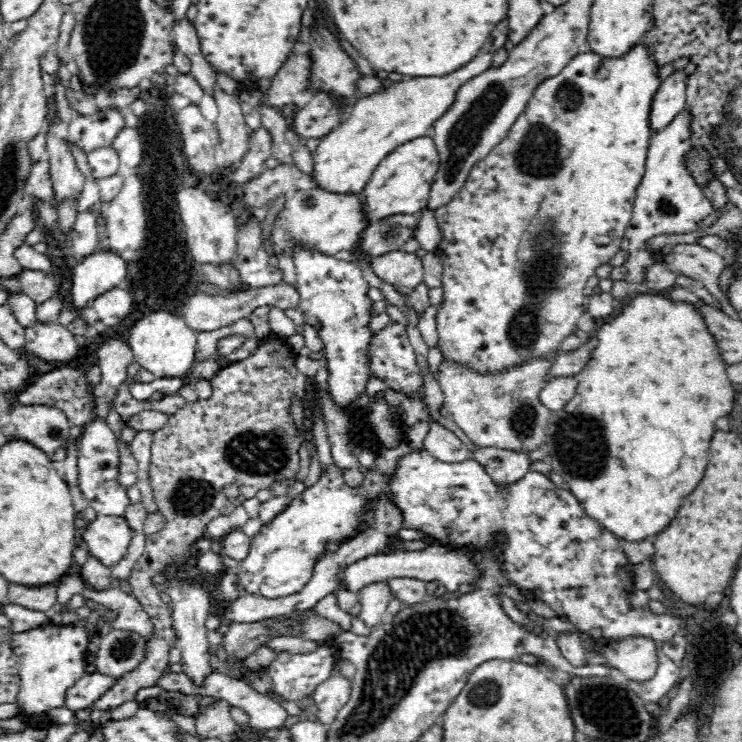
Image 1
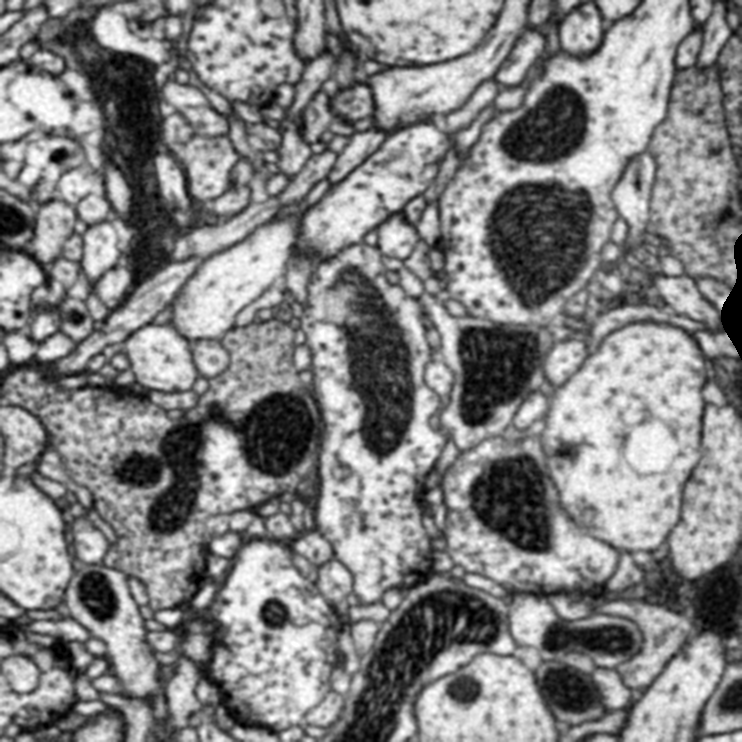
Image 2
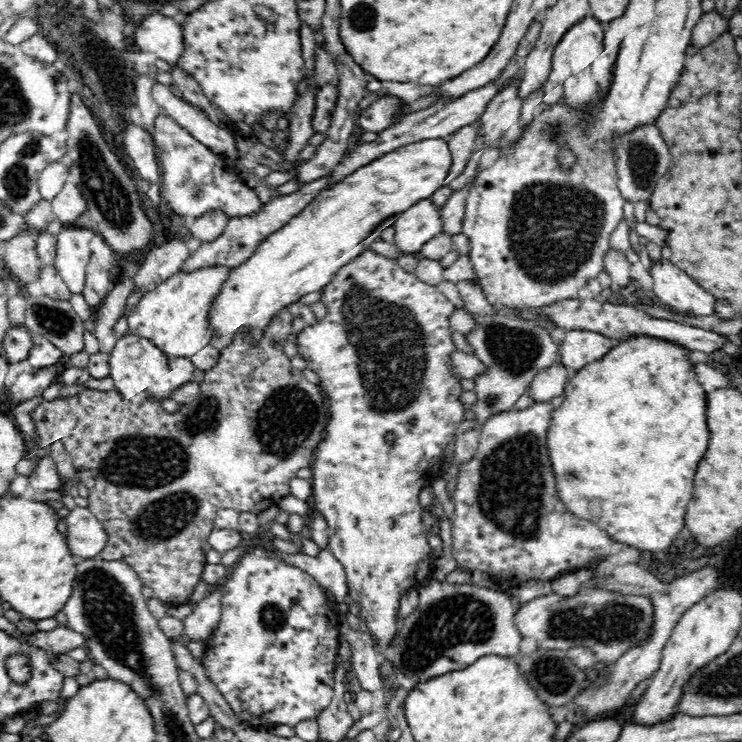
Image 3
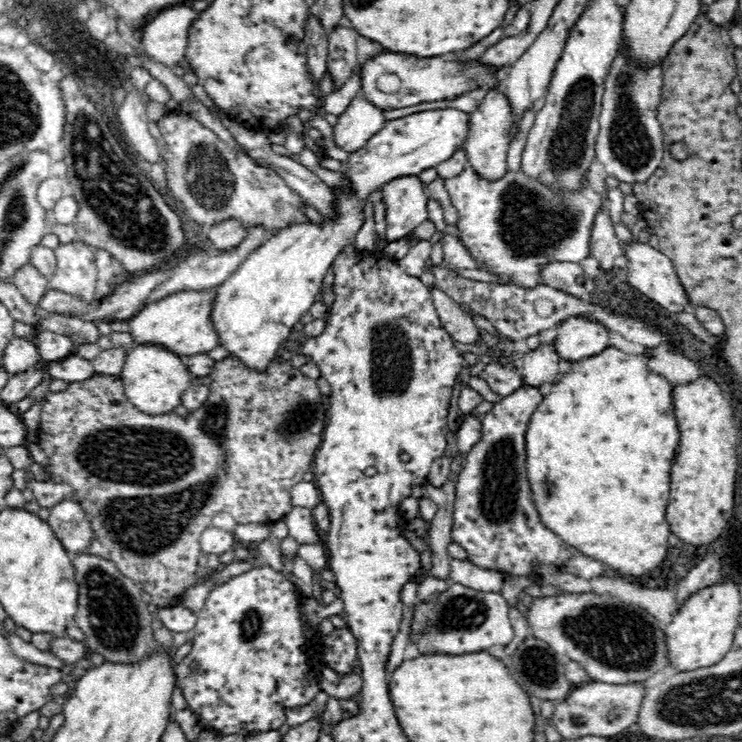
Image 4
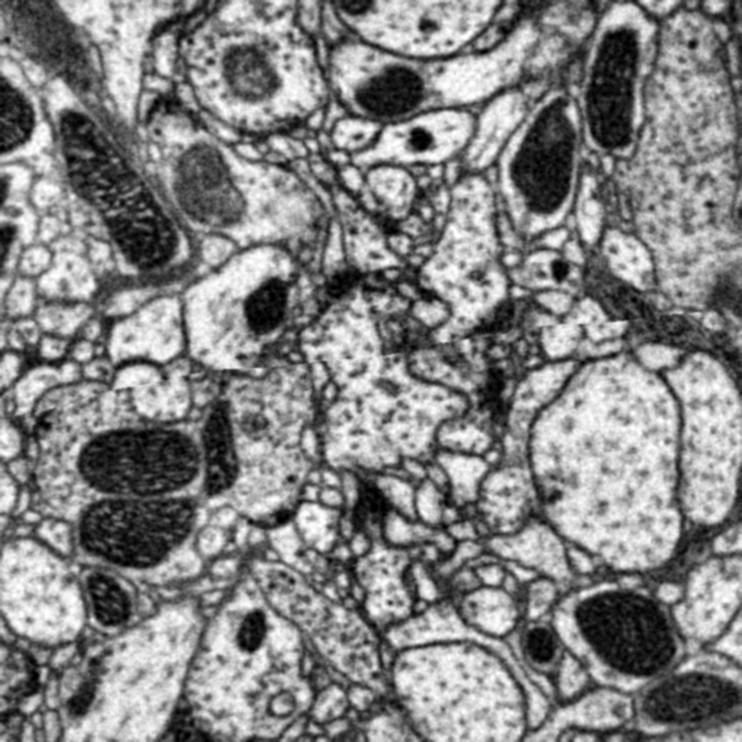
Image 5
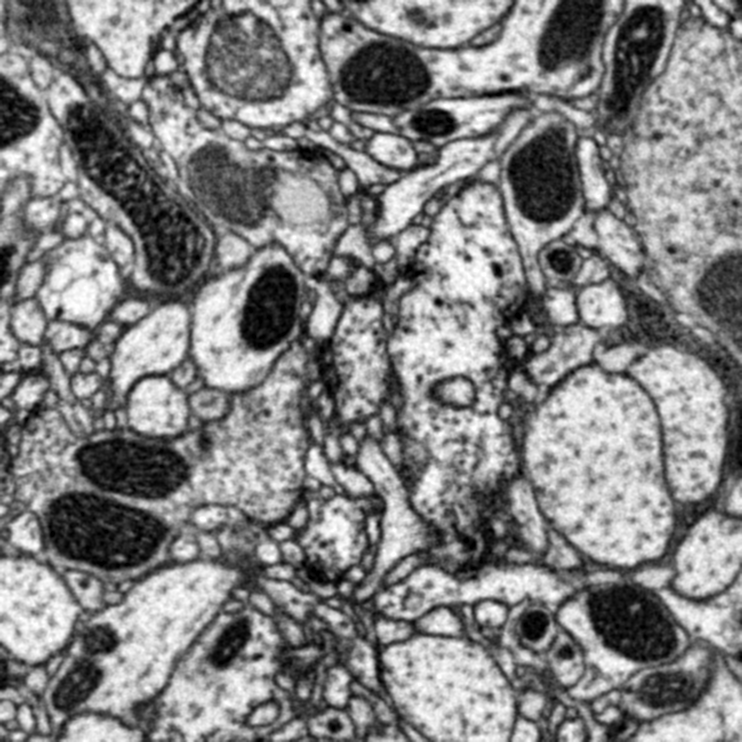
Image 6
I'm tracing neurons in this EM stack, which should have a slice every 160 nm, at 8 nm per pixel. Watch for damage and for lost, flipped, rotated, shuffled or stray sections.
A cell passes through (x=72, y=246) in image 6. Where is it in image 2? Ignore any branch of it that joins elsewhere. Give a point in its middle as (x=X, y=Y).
(x=101, y=251)

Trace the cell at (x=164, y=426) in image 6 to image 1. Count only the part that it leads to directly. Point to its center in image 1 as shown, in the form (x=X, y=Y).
(x=161, y=342)

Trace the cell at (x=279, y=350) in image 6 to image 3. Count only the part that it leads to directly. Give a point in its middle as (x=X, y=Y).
(x=293, y=260)

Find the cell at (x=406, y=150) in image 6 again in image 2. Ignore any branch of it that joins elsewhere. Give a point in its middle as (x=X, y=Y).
(x=396, y=239)

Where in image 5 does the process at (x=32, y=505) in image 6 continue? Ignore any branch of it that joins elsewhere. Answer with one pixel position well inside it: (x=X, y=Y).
(x=138, y=491)

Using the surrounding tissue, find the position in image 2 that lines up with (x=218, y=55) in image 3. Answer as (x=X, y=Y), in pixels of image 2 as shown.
(x=228, y=47)

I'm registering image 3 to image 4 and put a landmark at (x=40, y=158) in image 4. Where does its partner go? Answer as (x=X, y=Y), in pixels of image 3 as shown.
(x=35, y=149)

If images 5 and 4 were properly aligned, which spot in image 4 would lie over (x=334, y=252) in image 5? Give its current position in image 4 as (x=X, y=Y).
(x=349, y=248)

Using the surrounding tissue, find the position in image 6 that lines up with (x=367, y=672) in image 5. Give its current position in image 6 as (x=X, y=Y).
(x=365, y=675)

